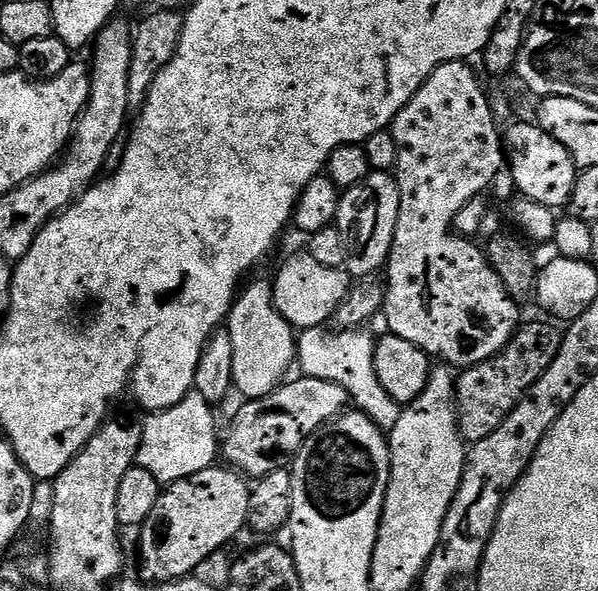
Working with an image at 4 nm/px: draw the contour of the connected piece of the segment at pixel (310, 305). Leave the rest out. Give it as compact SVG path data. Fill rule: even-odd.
M307 251L292 253L280 265L272 284L272 299L282 319L296 331L319 329L327 326L336 316L342 299L350 288L350 277L344 269L325 267Z

